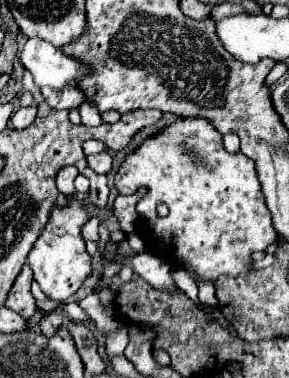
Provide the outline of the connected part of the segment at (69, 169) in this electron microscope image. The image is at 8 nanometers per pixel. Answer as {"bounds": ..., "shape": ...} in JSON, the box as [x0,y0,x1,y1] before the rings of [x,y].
{"bounds":[55,166,79,196],"shape":[[[65,166],[65,168],[61,168],[61,170],[59,170],[59,174],[57,174],[55,182],[57,182],[57,188],[59,188],[59,192],[61,192],[61,194],[65,194],[65,196],[73,196],[73,194],[75,194],[73,180],[75,180],[75,176],[77,176],[77,174],[79,174],[79,172],[77,172],[77,168],[75,168],[75,166]]]}

